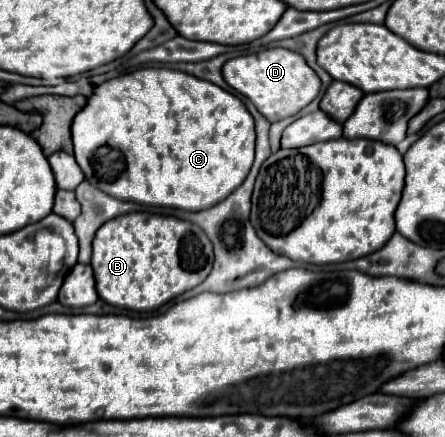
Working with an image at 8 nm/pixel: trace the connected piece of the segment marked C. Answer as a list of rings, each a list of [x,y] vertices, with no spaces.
[[[149,67],[101,83],[73,119],[75,159],[85,179],[111,197],[143,205],[203,211],[241,185],[255,159],[253,117],[239,97],[193,75]]]

